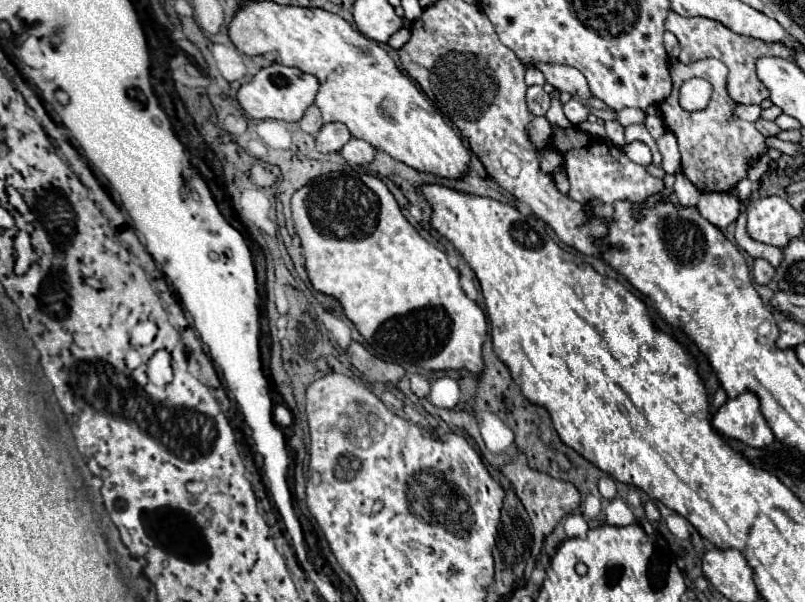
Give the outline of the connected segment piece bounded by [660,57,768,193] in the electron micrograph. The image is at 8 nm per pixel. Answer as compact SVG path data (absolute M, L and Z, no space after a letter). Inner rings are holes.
M714 57L700 59L688 65L674 61L670 65L670 75L674 77L674 89L670 97L660 103L660 113L664 117L666 127L678 137L678 147L682 153L682 171L700 191L726 193L740 179L746 177L748 161L752 157L762 157L768 151L768 147L764 145L764 135L754 127L754 123L742 121L734 115L734 101L726 91L728 67L722 61ZM692 77L702 77L714 87L710 103L702 111L684 111L678 103L678 91L682 83Z

